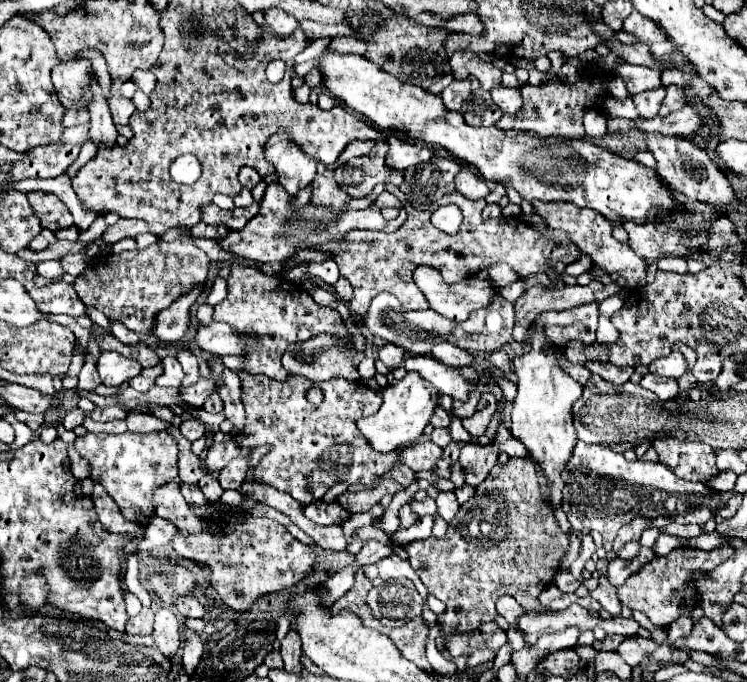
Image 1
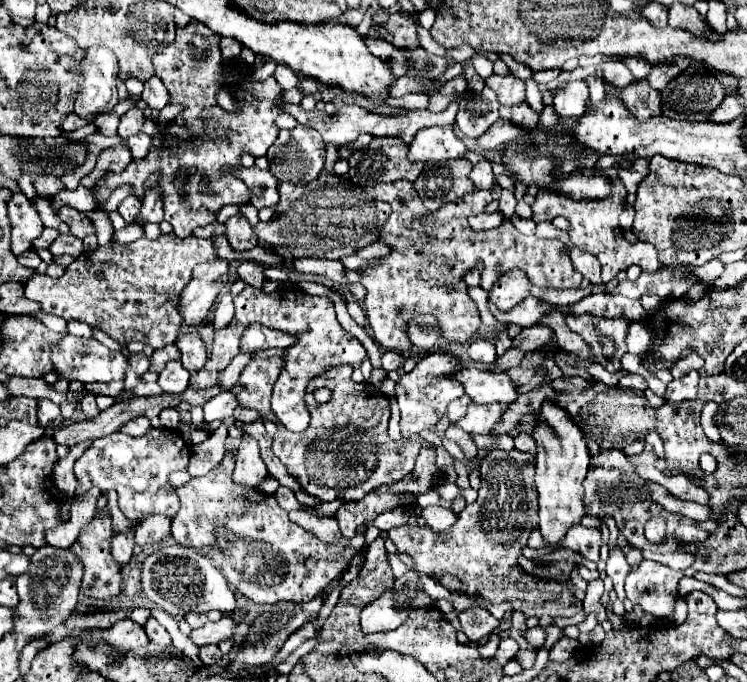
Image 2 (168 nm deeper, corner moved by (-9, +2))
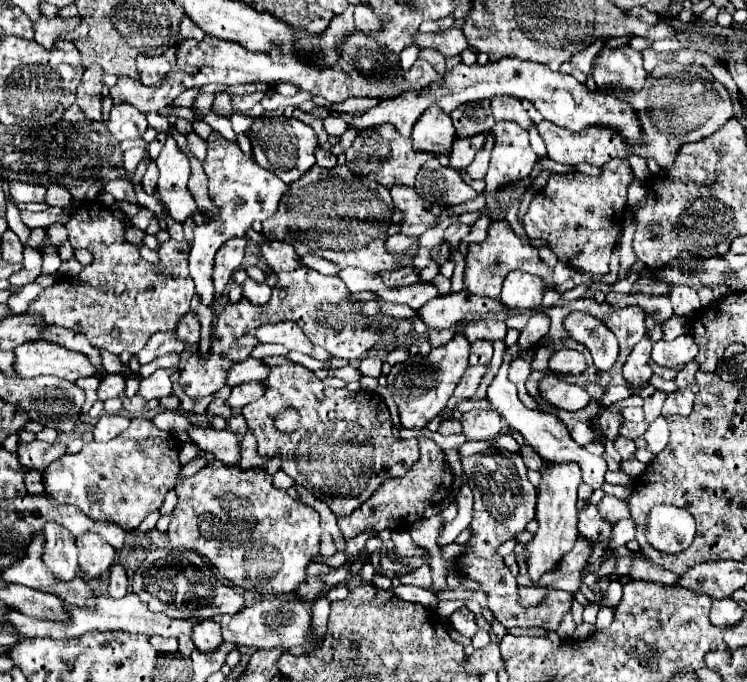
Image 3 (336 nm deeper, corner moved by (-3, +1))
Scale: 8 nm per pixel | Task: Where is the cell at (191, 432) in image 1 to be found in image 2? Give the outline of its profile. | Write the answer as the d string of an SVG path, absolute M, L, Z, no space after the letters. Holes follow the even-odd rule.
M221 392L217 396L213 396L205 406L205 422L215 422L215 420L225 420L229 416L233 416L233 410L239 406L239 402L235 400L233 392Z

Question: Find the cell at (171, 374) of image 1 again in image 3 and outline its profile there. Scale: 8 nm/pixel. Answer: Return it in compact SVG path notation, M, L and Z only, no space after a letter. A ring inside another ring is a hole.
M171 367L171 369L157 369L151 377L141 379L141 387L139 387L139 395L143 399L163 399L167 395L173 393L173 381L171 375L177 373L179 367Z

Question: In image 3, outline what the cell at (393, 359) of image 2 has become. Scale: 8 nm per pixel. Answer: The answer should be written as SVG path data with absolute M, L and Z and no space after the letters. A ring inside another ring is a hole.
M377 355L365 357L365 359L361 361L361 365L359 365L361 373L363 373L363 375L369 375L369 377L379 377L379 375L381 375L381 367L383 367L383 361L381 361L381 357L377 357Z

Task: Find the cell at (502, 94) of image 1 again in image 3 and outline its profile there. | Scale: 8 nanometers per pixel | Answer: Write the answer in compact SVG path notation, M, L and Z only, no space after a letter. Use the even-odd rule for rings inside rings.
M495 121L491 127L495 147L485 175L485 195L493 195L501 185L523 179L531 173L537 153L529 145L529 135L515 121Z

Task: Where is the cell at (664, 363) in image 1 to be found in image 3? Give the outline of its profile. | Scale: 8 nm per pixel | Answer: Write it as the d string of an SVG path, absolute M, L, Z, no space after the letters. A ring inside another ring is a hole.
M689 361L677 375L675 375L675 383L677 383L677 387L681 387L681 389L685 389L687 385L691 385L691 383L695 383L695 373L697 373L697 363L695 361Z

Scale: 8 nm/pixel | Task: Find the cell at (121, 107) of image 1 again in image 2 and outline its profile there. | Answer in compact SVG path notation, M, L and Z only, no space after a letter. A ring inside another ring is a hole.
M133 108L129 110L127 114L121 116L121 122L119 122L119 136L121 138L129 138L129 136L135 136L143 130L143 124L145 124L145 116L143 116L143 110L139 108Z

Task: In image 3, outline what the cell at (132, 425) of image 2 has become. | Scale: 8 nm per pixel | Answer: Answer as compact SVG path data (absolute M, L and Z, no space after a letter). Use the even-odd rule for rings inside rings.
M103 415L93 429L95 441L109 441L117 437L121 431L125 431L125 427L129 427L129 423L131 419L123 415Z

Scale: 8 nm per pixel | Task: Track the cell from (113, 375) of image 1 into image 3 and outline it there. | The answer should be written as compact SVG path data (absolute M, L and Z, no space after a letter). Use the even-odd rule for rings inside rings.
M29 341L15 349L15 373L21 377L51 375L75 383L77 377L105 377L103 367L95 367L87 355L65 349L49 341Z

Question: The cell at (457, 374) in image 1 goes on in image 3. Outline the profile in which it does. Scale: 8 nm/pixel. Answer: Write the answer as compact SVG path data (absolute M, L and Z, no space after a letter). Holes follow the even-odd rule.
M503 363L499 373L493 377L491 385L487 387L487 401L491 403L491 407L507 421L507 425L515 431L519 431L523 435L523 439L543 457L543 461L555 461L555 463L563 463L563 461L569 461L573 459L575 463L579 463L581 471L583 471L583 477L585 477L585 483L591 487L591 489L599 489L603 485L603 475L607 471L607 463L603 457L597 457L597 455L591 455L587 453L581 445L577 445L573 441L573 437L569 435L567 427L563 425L563 421L553 415L553 413L541 413L541 411L529 411L521 399L517 397L517 387L515 383L509 381L507 377L509 373L509 363Z

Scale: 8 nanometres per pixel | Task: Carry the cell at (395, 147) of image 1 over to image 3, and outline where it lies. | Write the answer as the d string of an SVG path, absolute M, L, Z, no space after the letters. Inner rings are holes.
M437 107L425 111L421 119L413 127L413 151L433 153L433 155L449 155L451 145L455 141L455 129L451 117Z

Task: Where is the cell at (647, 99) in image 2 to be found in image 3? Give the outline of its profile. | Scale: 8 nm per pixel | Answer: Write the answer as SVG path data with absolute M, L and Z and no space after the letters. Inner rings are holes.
M623 45L601 53L597 67L593 69L593 79L597 87L603 87L605 91L615 89L617 85L635 89L645 85L647 71L643 69L641 53L633 51L629 45Z

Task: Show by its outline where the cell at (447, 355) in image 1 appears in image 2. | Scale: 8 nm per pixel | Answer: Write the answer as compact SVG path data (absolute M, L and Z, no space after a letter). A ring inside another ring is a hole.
M475 340L471 346L469 346L469 356L475 360L475 362L483 362L483 364L493 364L495 358L497 358L497 352L495 352L495 346L487 340Z

